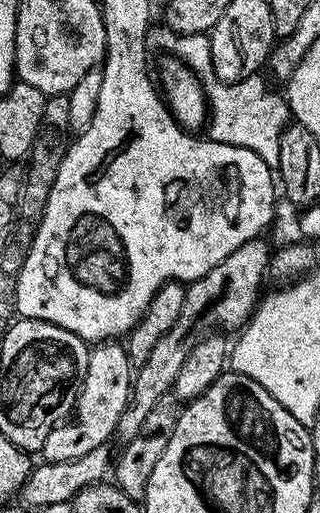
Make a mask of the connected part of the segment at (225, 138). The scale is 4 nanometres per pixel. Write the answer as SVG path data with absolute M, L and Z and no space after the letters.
M179 34L173 39L174 56L180 63L189 67L201 81L205 90L209 111L207 134L213 142L231 144L232 147L247 148L255 152L270 168L276 167L279 160L279 144L282 133L291 120L288 101L271 91L258 73L237 82L225 82L215 72L211 56L210 40L206 34Z

